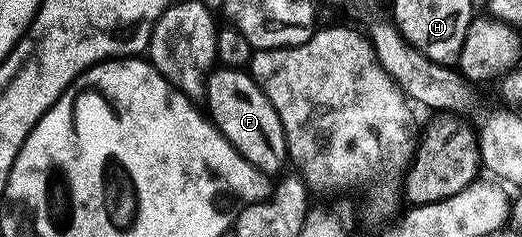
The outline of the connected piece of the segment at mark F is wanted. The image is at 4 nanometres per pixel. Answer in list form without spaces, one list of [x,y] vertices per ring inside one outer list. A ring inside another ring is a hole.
[[[210,70],[204,93],[204,98],[209,99],[208,114],[212,122],[225,136],[225,140],[237,150],[237,154],[251,161],[252,167],[266,176],[276,176],[282,170],[280,167],[287,163],[285,130],[279,121],[279,113],[273,108],[269,98],[261,92],[261,87],[248,70],[217,70]]]

